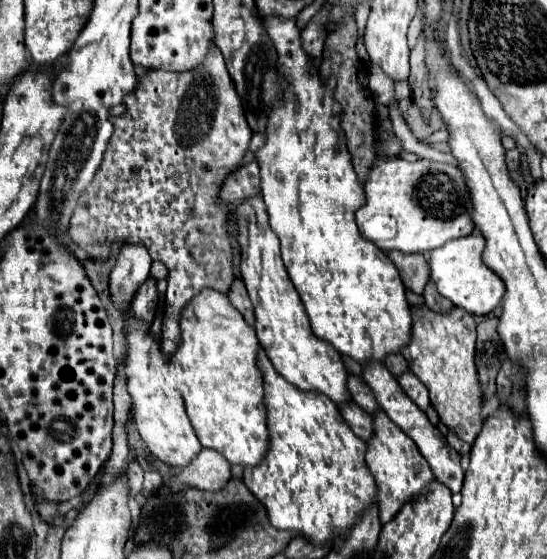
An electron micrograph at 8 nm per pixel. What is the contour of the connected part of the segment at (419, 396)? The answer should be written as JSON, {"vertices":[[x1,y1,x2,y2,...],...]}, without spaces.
{"vertices":[[414,373,410,375,402,375,402,379,398,379,400,387,404,389,404,393,418,405,422,407,422,411,426,411,430,407,430,399,428,399,428,389,416,379]]}

